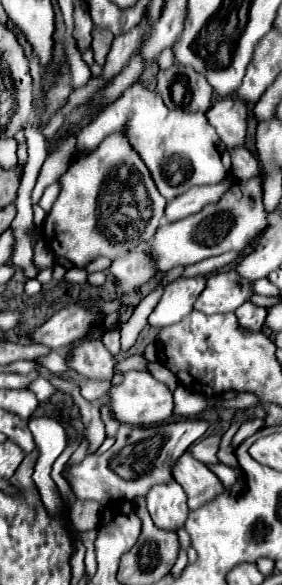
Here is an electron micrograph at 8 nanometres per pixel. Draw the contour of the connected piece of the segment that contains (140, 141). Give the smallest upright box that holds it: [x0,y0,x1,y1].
[76,81,226,200]

